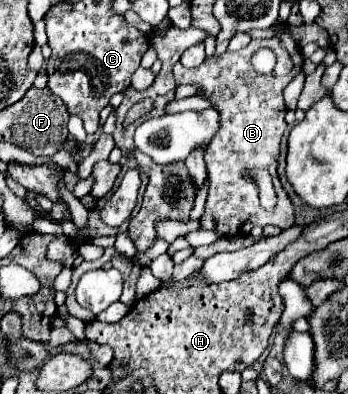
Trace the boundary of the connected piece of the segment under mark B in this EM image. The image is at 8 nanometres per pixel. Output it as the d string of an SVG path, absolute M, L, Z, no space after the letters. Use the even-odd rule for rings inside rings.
M281 30L275 38L269 38L269 40L253 40L247 48L243 48L239 52L225 52L225 54L221 54L217 58L209 56L199 68L183 68L180 62L174 65L173 72L176 83L201 86L203 88L203 96L213 102L213 108L219 110L219 116L221 116L221 128L215 134L215 138L211 140L211 144L207 148L207 156L205 156L205 164L207 164L207 172L209 172L209 180L211 180L207 206L205 206L205 212L201 216L201 222L203 222L205 230L215 230L221 236L239 236L243 232L249 232L249 228L253 228L253 226L273 224L273 226L279 226L279 228L285 230L285 228L289 228L293 224L293 220L295 220L293 204L291 204L289 196L285 194L285 190L283 190L283 186L281 186L281 182L277 178L277 158L279 158L279 142L281 142L281 136L283 136L283 132L287 128L287 124L285 124L287 108L285 108L285 102L283 102L283 90L301 68L303 68L303 58L301 58L299 46L291 38L291 34L285 32L285 30ZM257 46L267 46L267 48L271 48L275 52L277 64L275 64L271 74L253 72L251 56L255 54ZM243 168L267 168L269 170L269 174L273 178L273 184L275 184L277 198L279 198L277 206L273 210L263 210L261 208L257 186L255 184L247 184L245 180L241 180L241 170Z

